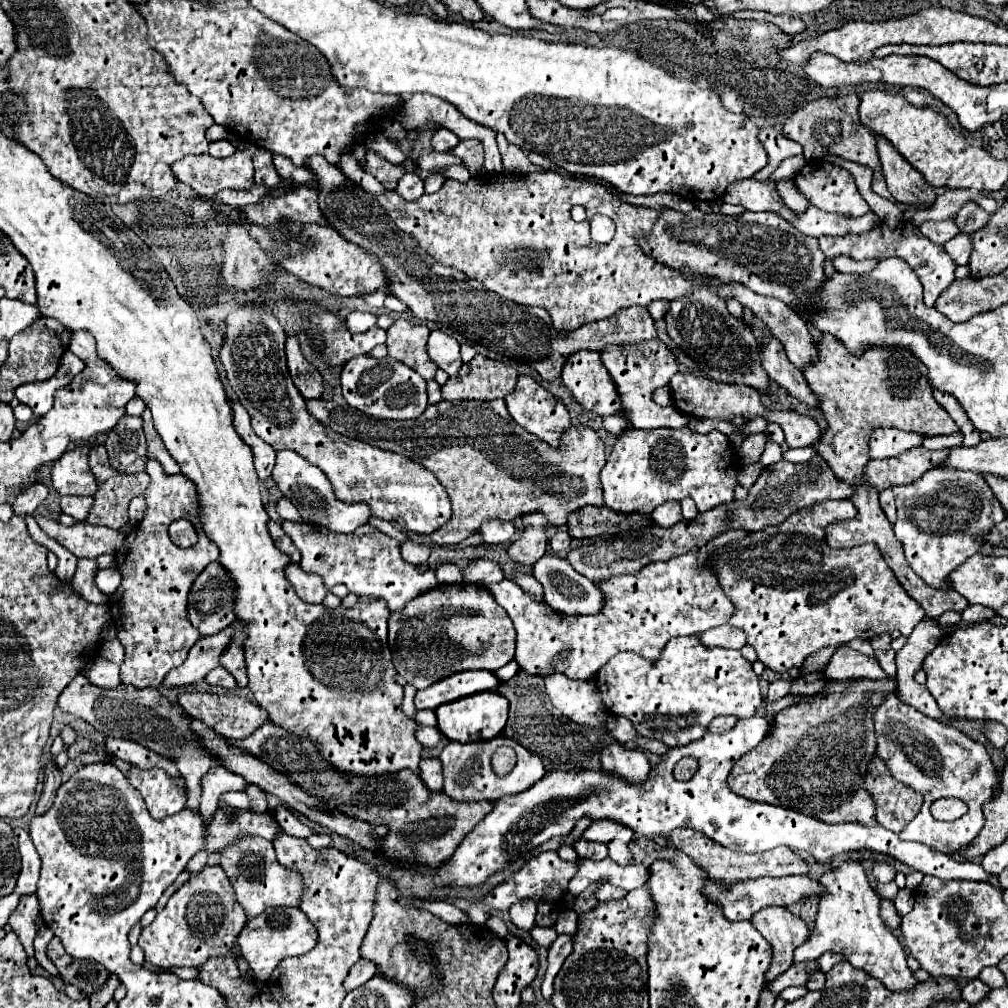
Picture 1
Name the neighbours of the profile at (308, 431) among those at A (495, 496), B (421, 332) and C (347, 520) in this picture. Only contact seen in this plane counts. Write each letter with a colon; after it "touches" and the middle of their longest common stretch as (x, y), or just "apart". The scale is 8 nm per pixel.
A: touches (392, 452)
B: apart
C: touches (328, 479)

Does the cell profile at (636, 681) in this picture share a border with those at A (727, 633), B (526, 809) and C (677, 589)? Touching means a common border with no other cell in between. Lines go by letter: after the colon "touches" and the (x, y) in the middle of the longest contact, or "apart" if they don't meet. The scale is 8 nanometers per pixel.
A: touches (715, 646)
B: touches (689, 742)
C: touches (639, 654)

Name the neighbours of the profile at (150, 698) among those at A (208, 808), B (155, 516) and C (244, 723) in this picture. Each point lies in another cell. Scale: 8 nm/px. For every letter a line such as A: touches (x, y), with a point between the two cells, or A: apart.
A: touches (206, 772)
B: touches (137, 686)
C: touches (183, 710)

